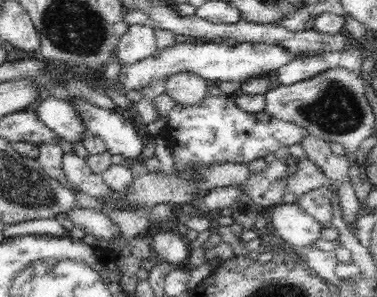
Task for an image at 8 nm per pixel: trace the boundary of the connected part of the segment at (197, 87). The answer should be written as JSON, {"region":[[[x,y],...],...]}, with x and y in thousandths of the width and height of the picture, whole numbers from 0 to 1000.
{"region":[[[480,242],[443,269],[443,320],[464,337],[464,354],[507,364],[538,343],[554,320],[549,276],[512,242]]]}

